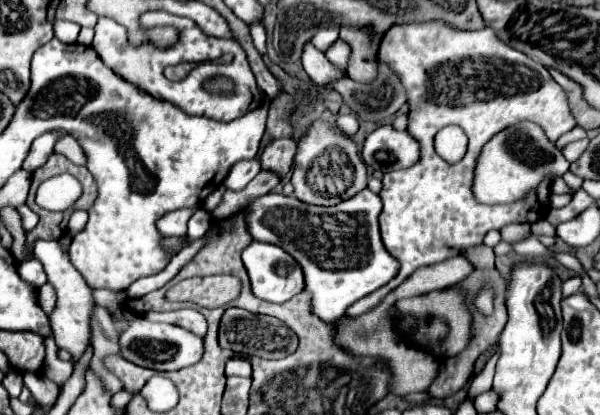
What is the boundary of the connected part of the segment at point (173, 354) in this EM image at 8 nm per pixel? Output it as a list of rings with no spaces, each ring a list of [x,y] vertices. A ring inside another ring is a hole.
[[[136,318],[136,320],[128,322],[126,330],[120,334],[120,348],[122,348],[122,358],[126,358],[142,368],[170,372],[170,370],[180,370],[184,366],[192,366],[198,360],[202,360],[204,338],[200,338],[176,324],[152,324],[144,318]]]

